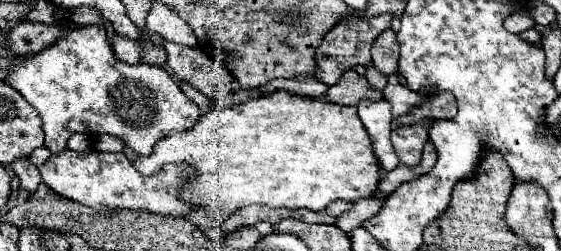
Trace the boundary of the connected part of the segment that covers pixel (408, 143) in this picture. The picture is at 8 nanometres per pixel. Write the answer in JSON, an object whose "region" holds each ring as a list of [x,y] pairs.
{"region":[[[424,120],[414,126],[402,126],[392,132],[392,144],[402,164],[416,166],[422,158],[422,148],[428,142],[428,128],[432,120]]]}

